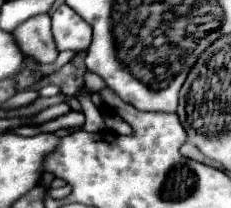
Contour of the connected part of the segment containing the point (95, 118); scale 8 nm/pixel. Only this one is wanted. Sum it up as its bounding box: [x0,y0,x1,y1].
[78,86,104,132]

